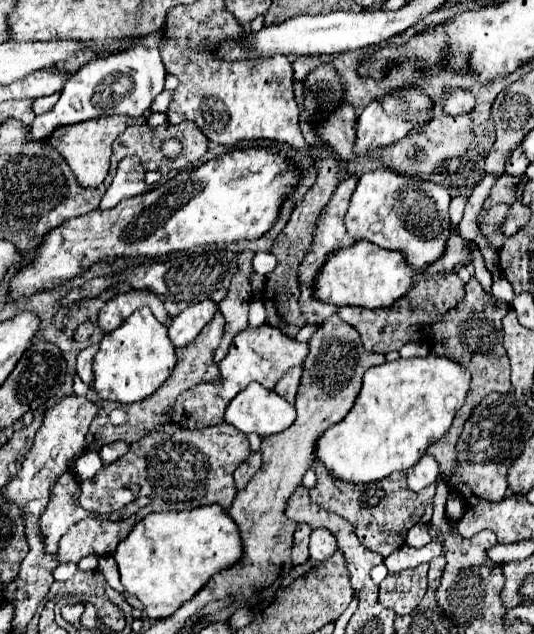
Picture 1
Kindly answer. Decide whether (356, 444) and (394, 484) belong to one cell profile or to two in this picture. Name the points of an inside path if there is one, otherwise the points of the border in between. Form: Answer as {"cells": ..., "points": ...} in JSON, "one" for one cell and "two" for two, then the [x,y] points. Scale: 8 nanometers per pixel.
{"cells":"two","points":[[320,462],[323,463],[323,467],[326,467],[326,470],[331,475],[352,484],[382,481],[394,472],[405,471]]}

